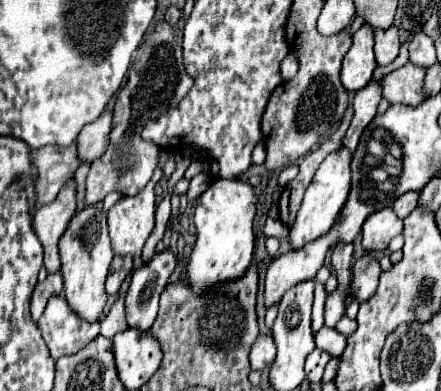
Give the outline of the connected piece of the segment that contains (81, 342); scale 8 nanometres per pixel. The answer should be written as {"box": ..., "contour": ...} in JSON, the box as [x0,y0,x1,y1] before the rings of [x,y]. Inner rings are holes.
{"box":[37,296,99,360],"contour":[[[53,296],[49,300],[37,326],[51,350],[51,358],[55,360],[59,356],[79,352],[99,334],[99,322],[89,324],[79,318],[63,296]]]}

